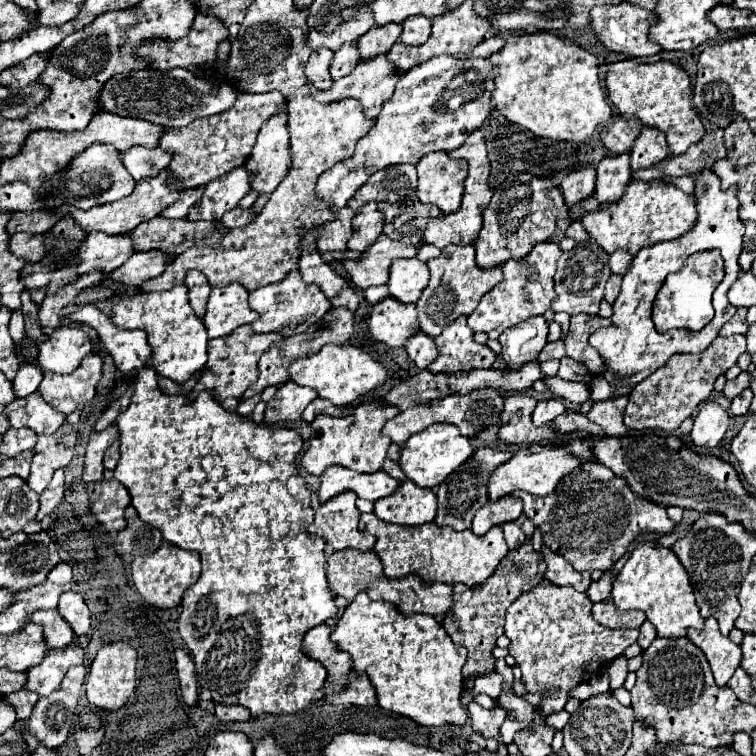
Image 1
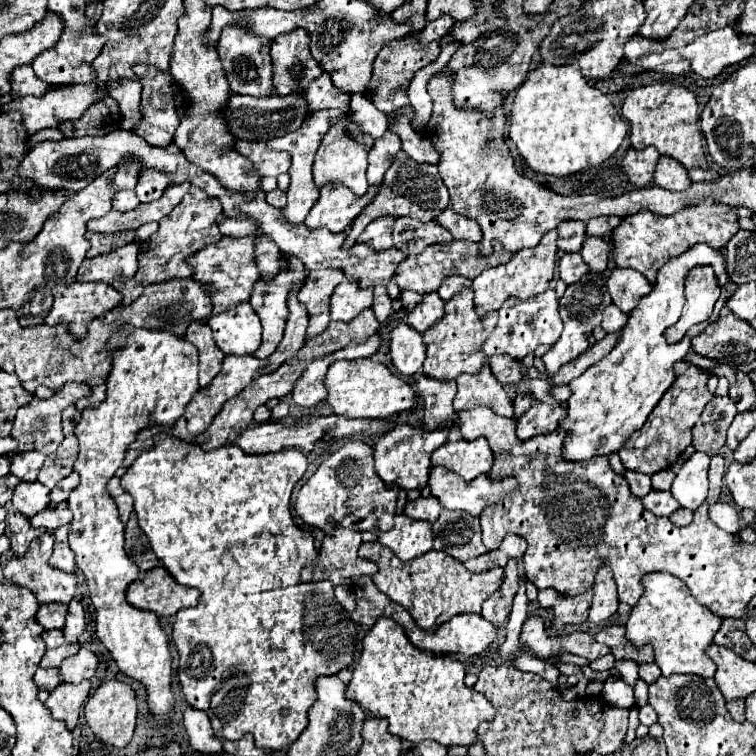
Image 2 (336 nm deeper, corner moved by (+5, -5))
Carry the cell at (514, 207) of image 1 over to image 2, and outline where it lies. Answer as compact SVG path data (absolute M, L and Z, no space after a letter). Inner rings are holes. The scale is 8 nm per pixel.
M549 231L549 235L545 235L537 247L521 249L511 257L509 263L493 267L493 269L485 269L481 275L477 275L473 279L475 307L477 307L479 315L483 315L485 311L491 311L491 309L499 309L503 305L503 301L511 295L515 295L519 299L529 299L537 293L543 293L549 287L549 281L553 279L555 261L557 261L557 231Z

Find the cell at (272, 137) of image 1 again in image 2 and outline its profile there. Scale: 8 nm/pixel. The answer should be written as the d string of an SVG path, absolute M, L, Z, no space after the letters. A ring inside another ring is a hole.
M229 25L223 29L219 43L217 43L217 53L223 63L223 71L229 81L231 93L251 95L251 97L263 97L263 95L277 93L273 85L273 63L269 55L269 45L271 45L271 39L253 37L251 33L243 31L237 25Z

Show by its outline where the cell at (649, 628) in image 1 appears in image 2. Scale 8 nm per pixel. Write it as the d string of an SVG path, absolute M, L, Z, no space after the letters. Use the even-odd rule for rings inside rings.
M639 663L639 677L645 681L645 683L653 683L657 677L661 675L661 669L657 667L657 663Z

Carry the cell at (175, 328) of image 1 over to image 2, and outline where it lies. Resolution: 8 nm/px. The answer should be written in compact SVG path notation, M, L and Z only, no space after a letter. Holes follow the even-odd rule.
M131 323L119 327L115 335L107 341L107 347L111 351L111 371L105 379L107 385L107 397L105 401L95 409L95 407L85 407L81 411L81 419L75 427L75 435L79 439L79 459L75 461L75 471L79 473L81 481L79 485L69 493L69 507L73 511L73 521L71 521L71 531L69 531L69 545L75 551L75 561L77 567L83 571L91 601L95 607L95 631L99 641L109 649L113 659L117 661L119 669L141 681L147 687L147 701L149 701L149 711L159 717L159 721L169 719L173 711L173 693L171 693L171 653L167 647L167 635L159 627L157 615L143 611L139 607L133 607L125 599L125 589L131 581L139 577L139 567L127 557L125 547L123 547L123 529L125 525L119 521L117 505L113 497L107 491L107 481L115 475L115 471L121 467L123 453L127 445L135 439L135 435L145 429L151 421L159 425L173 425L187 409L191 399L195 397L195 391L199 391L197 383L197 347L187 343L185 337L173 335L171 331L155 331L155 329L137 329Z

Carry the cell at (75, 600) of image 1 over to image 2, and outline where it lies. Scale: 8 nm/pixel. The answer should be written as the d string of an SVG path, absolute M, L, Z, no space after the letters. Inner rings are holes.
M73 599L69 603L69 611L67 611L67 621L65 621L65 627L63 627L63 633L65 633L65 639L71 643L71 641L77 641L81 637L85 629L85 611L83 611L83 605Z

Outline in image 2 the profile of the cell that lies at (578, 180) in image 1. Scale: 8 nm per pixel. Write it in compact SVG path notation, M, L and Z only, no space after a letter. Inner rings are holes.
M567 219L565 223L559 223L559 249L561 251L567 251L567 253L573 253L573 251L579 251L583 241L585 241L585 223L579 223L579 221L573 221L573 219Z

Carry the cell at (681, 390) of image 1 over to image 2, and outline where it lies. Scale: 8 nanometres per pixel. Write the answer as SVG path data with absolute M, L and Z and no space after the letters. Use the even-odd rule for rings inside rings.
M687 361L675 363L675 383L667 389L667 395L657 403L655 411L647 417L647 423L627 439L627 443L619 449L619 457L625 465L625 469L641 471L641 473L655 473L661 469L667 469L675 463L679 453L685 451L685 447L691 443L691 429L699 415L703 413L705 405L711 401L711 393L707 391L707 379L709 371L691 365Z

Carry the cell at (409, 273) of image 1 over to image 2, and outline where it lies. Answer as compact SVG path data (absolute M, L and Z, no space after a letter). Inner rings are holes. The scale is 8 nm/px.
M425 293L423 299L407 313L407 323L417 329L419 333L423 333L425 329L431 327L431 323L439 321L443 317L443 299L437 293Z

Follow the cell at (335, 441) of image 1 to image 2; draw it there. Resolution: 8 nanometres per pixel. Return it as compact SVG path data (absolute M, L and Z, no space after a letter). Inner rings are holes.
M345 441L345 445L333 451L309 481L301 487L295 499L295 511L303 517L307 525L319 527L331 533L335 525L343 525L355 531L389 531L395 517L397 487L387 487L373 467L373 449L363 441Z

